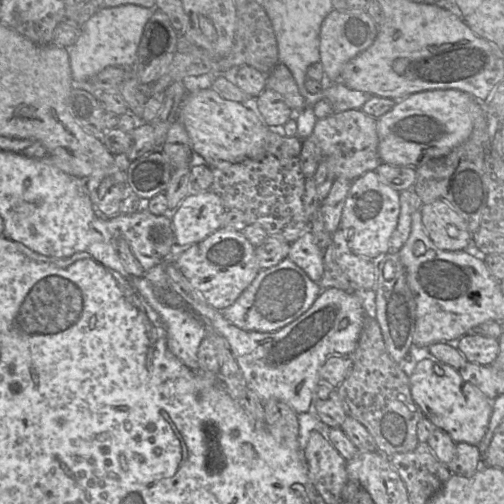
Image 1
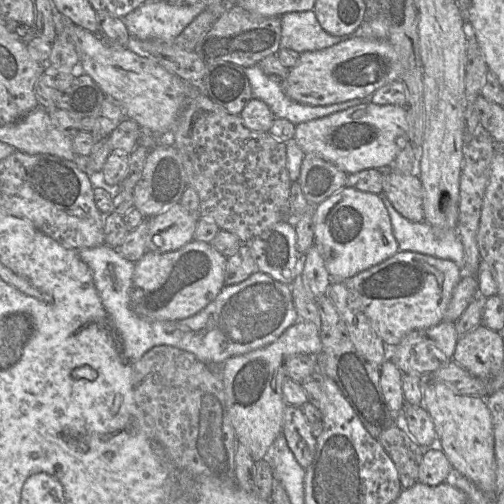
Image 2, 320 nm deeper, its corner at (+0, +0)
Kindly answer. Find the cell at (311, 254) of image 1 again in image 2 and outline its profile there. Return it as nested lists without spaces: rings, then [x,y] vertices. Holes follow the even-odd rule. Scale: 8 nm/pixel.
[[[282,221],[271,226],[259,236],[253,238],[249,243],[242,244],[249,244],[251,247],[258,271],[270,275],[275,280],[291,285],[294,282],[296,276],[301,275],[303,272],[304,258],[300,256],[297,250],[296,229],[293,224],[290,224],[287,221]]]

